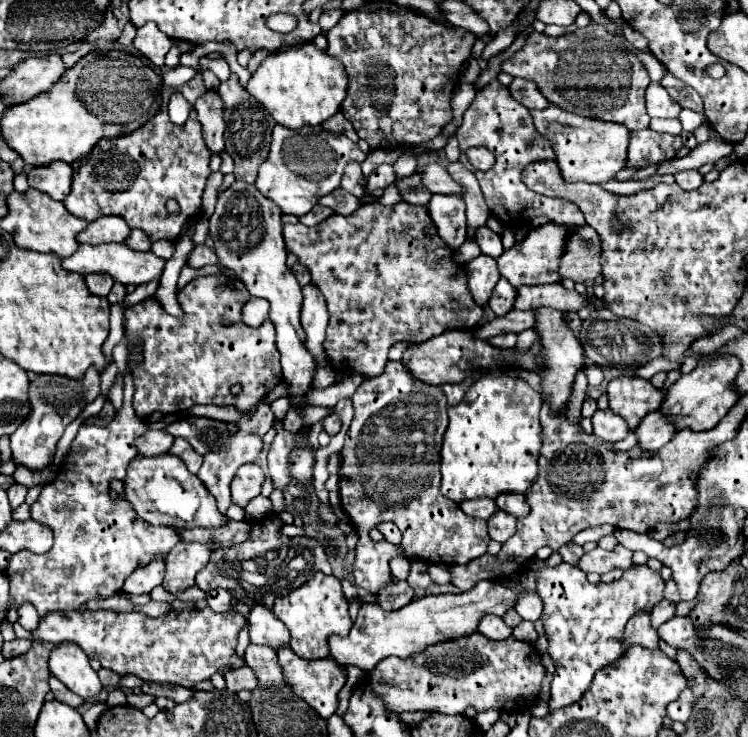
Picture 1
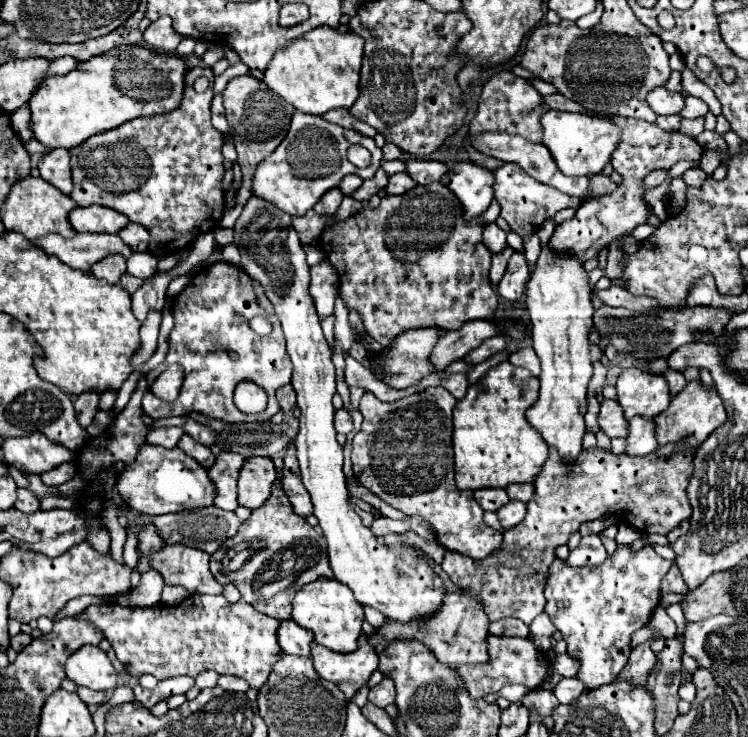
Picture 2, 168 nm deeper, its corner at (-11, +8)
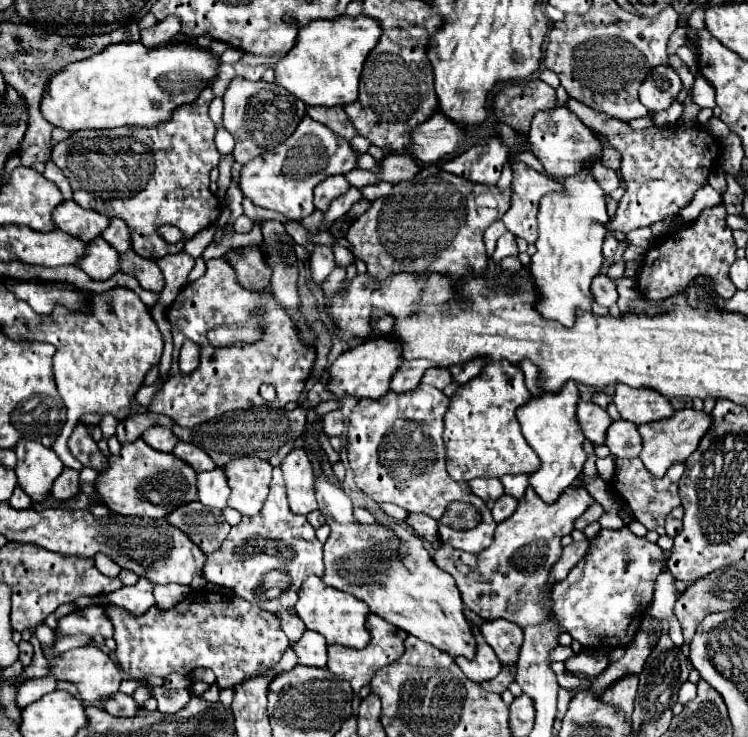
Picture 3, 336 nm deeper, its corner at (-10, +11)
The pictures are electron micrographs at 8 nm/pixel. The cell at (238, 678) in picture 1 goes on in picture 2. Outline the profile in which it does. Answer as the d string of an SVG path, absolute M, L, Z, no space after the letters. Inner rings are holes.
M220 676L218 686L224 688L226 692L246 692L250 686L246 680L240 680L238 676Z

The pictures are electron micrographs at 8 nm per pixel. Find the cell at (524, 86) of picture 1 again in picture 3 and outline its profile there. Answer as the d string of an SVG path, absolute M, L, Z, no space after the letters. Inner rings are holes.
M569 97L567 109L585 121L587 127L597 129L621 155L621 173L627 179L627 191L621 197L615 215L605 223L613 233L629 233L637 227L649 227L667 215L677 215L677 211L691 201L693 193L707 183L707 175L719 157L717 141L703 127L671 125L633 131L627 121L597 113L577 99Z

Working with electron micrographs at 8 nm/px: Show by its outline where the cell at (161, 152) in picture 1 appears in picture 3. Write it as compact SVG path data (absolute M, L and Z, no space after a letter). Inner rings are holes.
M205 87L199 97L189 103L175 109L173 117L165 123L159 123L155 127L125 127L125 129L87 129L79 133L71 133L65 141L57 143L53 147L51 159L63 173L71 179L73 187L73 199L85 207L95 209L107 217L119 217L123 219L133 235L133 251L147 259L161 259L169 253L169 243L157 233L157 221L159 225L177 225L177 229L183 233L183 241L179 245L183 247L185 239L193 237L205 227L211 227L217 217L221 215L221 201L217 195L209 191L209 171L217 167L219 163L219 151L213 143L215 137L215 125L209 119L209 103L213 101L211 87ZM111 173L123 173L123 185L117 183Z

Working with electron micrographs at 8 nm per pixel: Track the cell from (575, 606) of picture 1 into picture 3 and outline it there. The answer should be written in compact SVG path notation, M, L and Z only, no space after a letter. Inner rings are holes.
M627 527L619 531L603 529L595 539L591 539L589 553L571 569L571 573L555 583L553 587L553 615L559 625L585 649L589 647L613 647L613 645L629 645L635 633L641 627L641 619L649 611L653 603L653 585L657 575L661 573L661 565L665 561L665 551L657 543L649 543L645 537L635 537Z

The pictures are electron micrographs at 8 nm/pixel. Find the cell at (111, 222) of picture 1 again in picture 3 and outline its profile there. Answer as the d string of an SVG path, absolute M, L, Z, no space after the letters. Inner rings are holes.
M63 201L53 211L53 221L61 231L71 233L83 241L93 241L109 227L111 219L93 209L83 209L75 201Z

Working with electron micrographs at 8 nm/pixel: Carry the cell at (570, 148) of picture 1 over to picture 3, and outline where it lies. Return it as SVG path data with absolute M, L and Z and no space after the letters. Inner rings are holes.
M555 107L549 111L535 113L527 141L531 141L533 155L543 163L547 173L551 173L555 177L569 177L573 173L579 173L583 169L583 165L587 167L593 161L597 163L603 155L603 143L599 141L597 133L591 131L567 107Z

